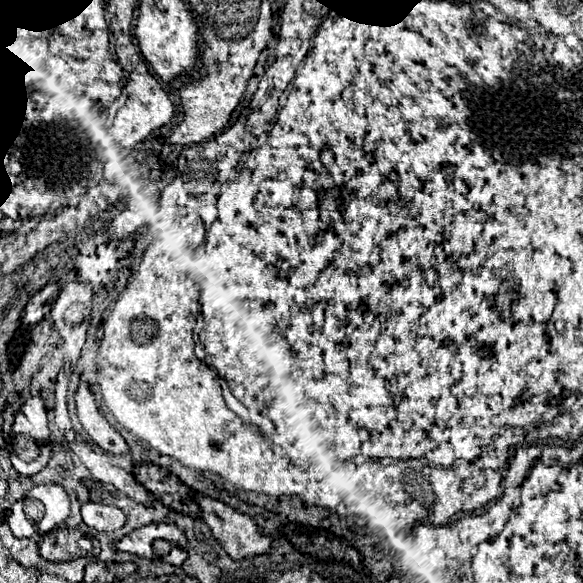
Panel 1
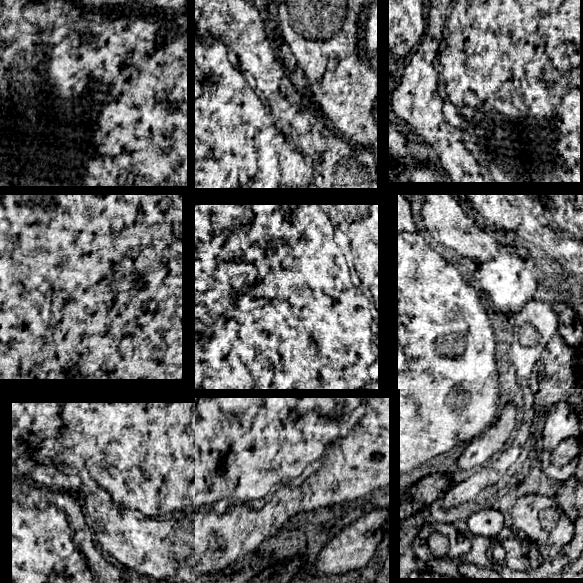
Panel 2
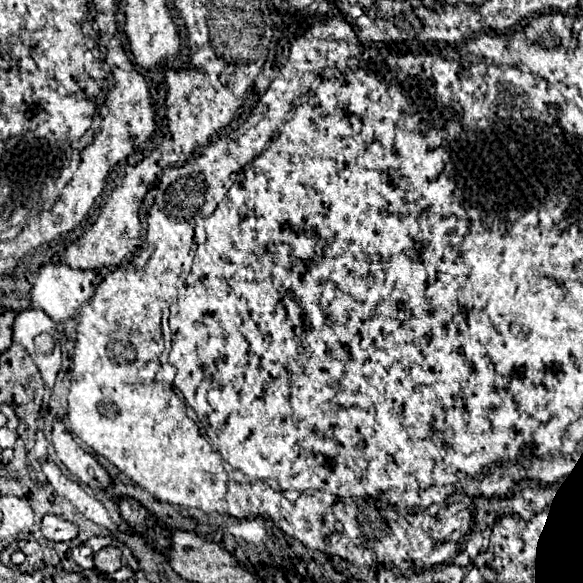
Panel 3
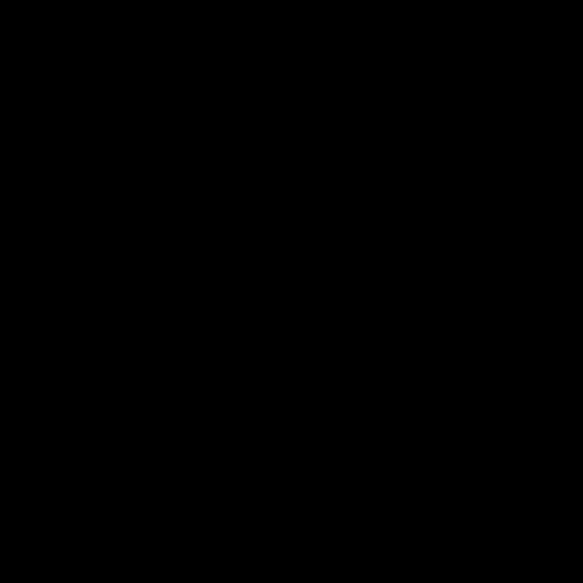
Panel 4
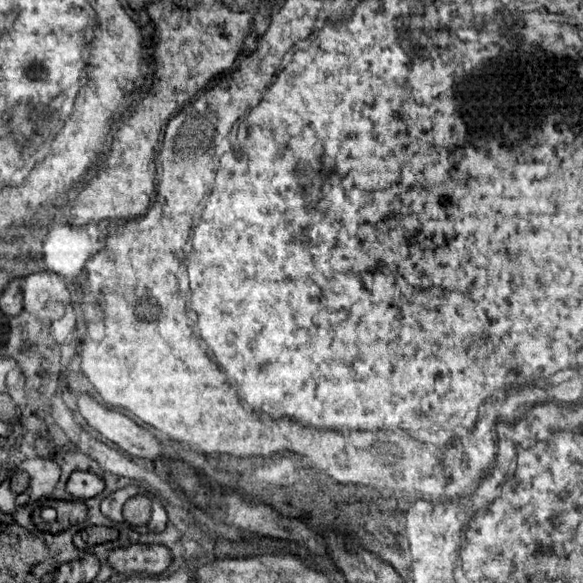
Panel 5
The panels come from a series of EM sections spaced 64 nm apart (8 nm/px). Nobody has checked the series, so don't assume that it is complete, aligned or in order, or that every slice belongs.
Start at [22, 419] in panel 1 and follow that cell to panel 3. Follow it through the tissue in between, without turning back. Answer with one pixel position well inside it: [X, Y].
[7, 436]

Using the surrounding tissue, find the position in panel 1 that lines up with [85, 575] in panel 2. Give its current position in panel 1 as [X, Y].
[511, 524]

